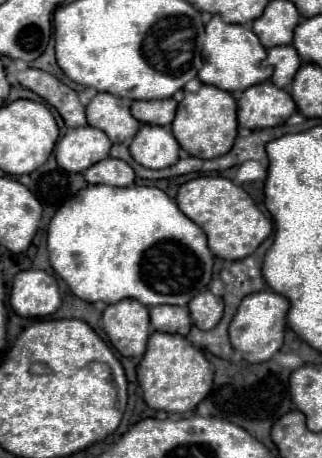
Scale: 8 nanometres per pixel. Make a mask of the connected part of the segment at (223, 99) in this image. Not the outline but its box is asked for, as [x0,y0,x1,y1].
[173,85,237,159]

